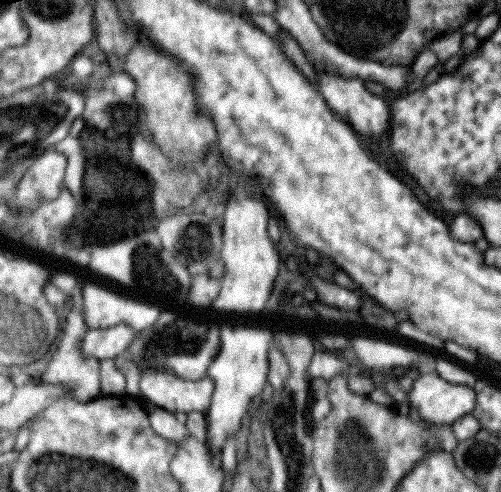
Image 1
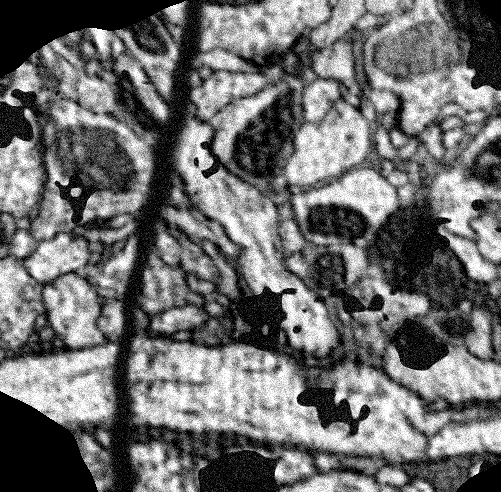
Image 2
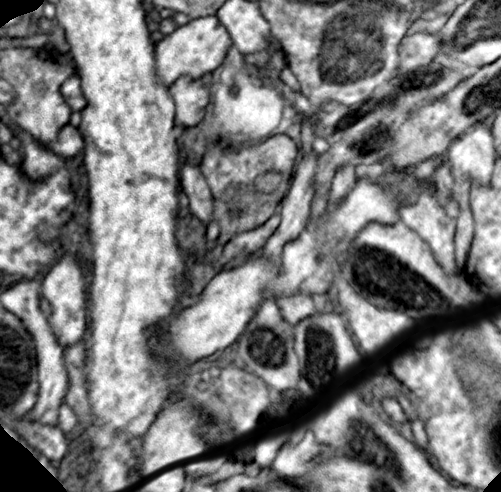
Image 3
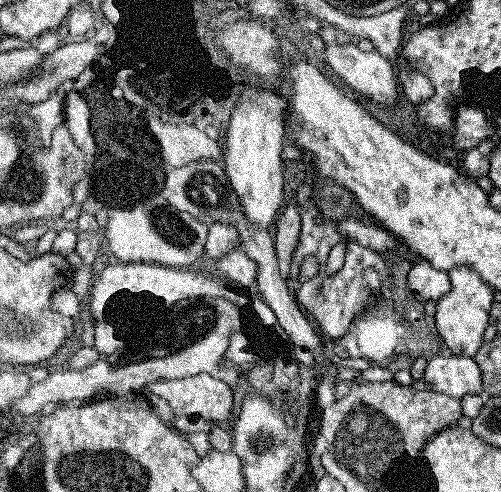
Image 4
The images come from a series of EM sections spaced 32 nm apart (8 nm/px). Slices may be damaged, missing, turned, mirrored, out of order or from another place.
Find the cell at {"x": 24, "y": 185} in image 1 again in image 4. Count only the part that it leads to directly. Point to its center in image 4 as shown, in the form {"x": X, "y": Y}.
{"x": 49, "y": 114}

